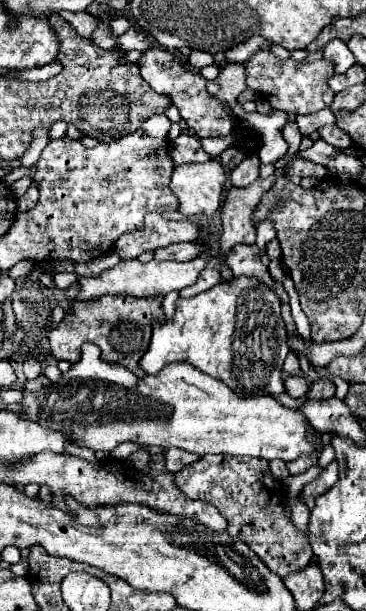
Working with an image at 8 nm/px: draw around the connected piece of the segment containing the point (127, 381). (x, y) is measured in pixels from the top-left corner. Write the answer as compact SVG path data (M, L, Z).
M94 343L82 345L82 357L78 363L70 367L68 373L62 373L58 383L50 383L38 391L22 393L20 401L20 419L38 421L40 425L64 433L72 445L88 447L92 451L106 451L110 453L124 441L132 441L142 447L178 447L196 455L208 453L224 453L232 457L260 457L260 459L282 459L294 461L298 455L312 453L314 449L322 449L324 443L320 439L312 439L306 429L308 421L302 417L300 411L288 409L280 405L274 397L238 397L232 393L228 385L218 379L192 369L192 365L184 361L174 361L166 365L156 375L136 377L126 367L110 365L100 359L100 349Z

